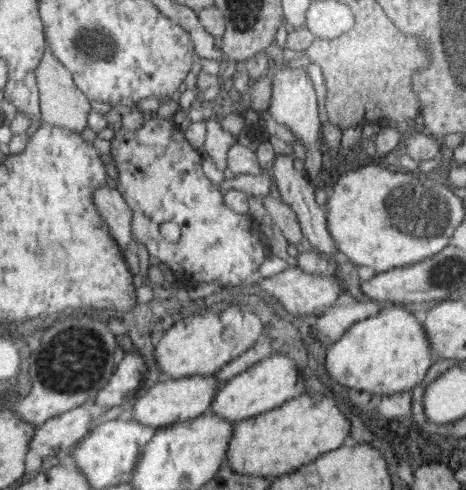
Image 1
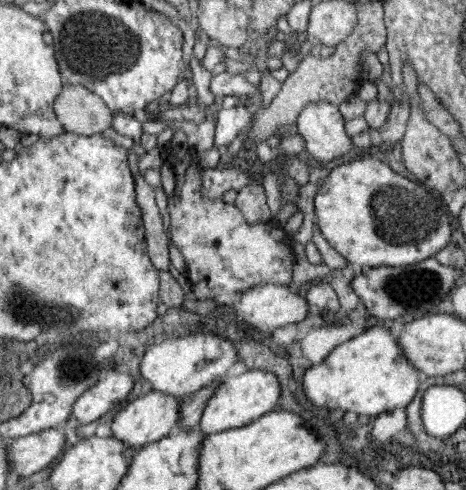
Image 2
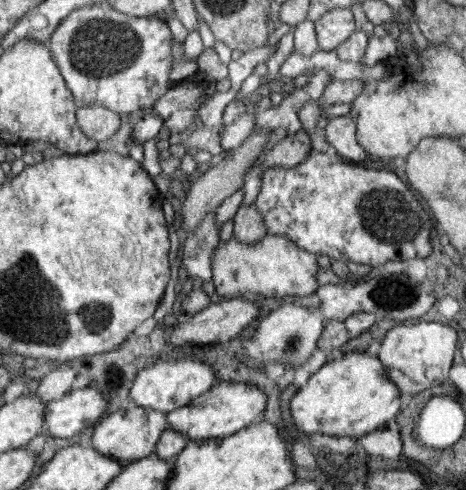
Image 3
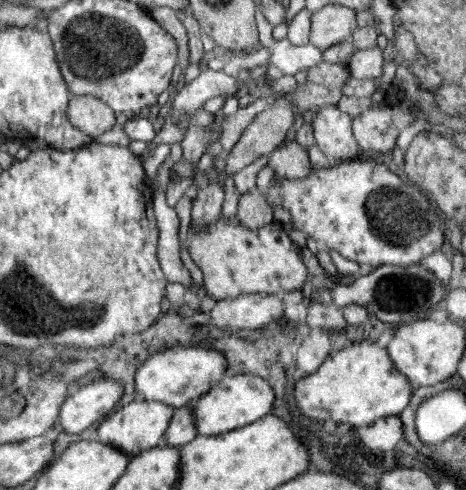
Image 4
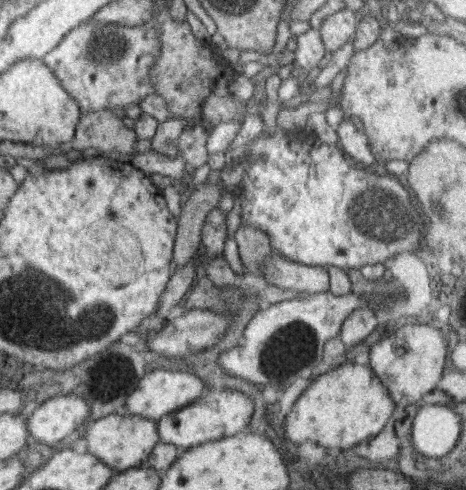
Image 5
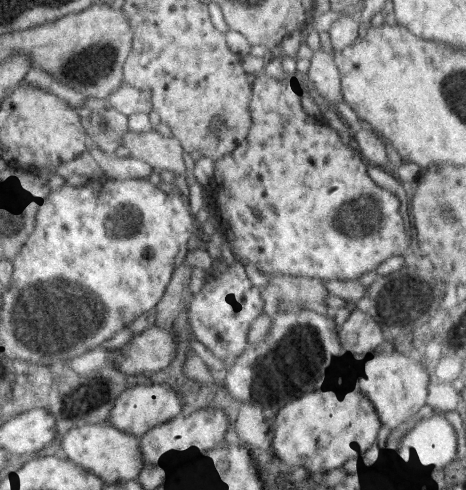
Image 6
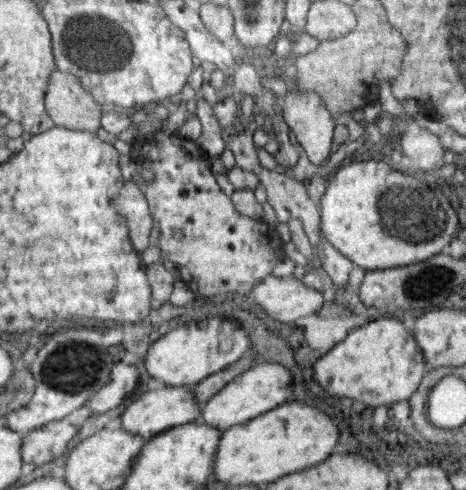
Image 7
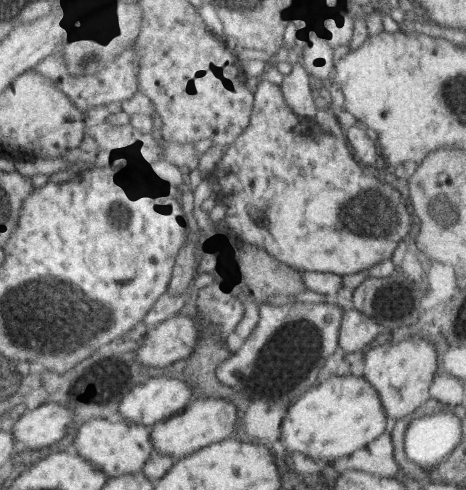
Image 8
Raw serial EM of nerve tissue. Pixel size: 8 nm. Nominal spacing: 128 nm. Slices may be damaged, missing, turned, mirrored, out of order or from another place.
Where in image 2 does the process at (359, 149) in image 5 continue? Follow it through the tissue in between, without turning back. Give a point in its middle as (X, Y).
(322, 127)

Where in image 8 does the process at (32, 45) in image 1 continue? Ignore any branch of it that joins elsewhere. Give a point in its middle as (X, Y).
(32, 119)

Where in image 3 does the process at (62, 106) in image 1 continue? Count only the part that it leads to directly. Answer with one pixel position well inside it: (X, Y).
(98, 123)

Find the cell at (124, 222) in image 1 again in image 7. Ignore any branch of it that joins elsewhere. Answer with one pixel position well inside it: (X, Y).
(131, 202)

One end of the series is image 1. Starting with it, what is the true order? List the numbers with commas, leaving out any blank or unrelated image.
1, 7, 2, 4, 3, 5, 8, 6

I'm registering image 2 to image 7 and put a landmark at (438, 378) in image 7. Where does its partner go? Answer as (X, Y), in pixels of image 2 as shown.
(438, 378)

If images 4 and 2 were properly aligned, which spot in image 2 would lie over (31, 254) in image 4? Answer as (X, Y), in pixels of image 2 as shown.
(31, 254)

